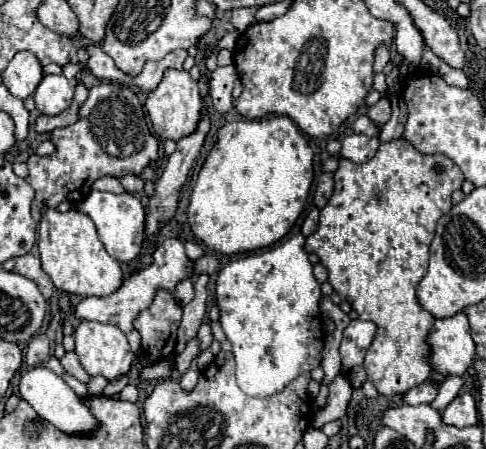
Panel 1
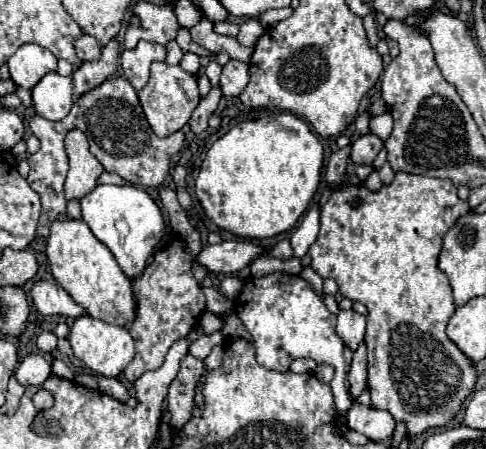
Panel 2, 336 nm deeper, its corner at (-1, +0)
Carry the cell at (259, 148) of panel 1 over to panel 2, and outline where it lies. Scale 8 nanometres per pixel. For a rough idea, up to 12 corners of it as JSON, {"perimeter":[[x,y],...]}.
{"perimeter":[[273,114],[207,152],[195,194],[241,238],[295,226],[323,146]]}

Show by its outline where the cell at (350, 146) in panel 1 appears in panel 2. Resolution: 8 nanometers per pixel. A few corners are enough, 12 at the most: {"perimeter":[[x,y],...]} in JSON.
{"perimeter":[[375,134],[359,136],[351,160],[371,164],[383,142]]}

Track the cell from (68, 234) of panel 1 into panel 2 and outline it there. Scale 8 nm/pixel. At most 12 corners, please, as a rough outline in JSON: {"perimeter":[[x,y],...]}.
{"perimeter":[[55,220],[55,282],[87,316],[129,326],[131,280],[83,220]]}

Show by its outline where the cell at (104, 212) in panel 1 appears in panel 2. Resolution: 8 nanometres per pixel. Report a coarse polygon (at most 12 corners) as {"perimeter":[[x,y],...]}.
{"perimeter":[[97,186],[85,224],[127,278],[167,232],[143,188]]}

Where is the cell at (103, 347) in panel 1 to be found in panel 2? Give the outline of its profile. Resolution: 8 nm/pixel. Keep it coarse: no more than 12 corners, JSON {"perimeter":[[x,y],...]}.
{"perimeter":[[79,316],[73,354],[101,376],[117,378],[133,360],[125,326]]}

